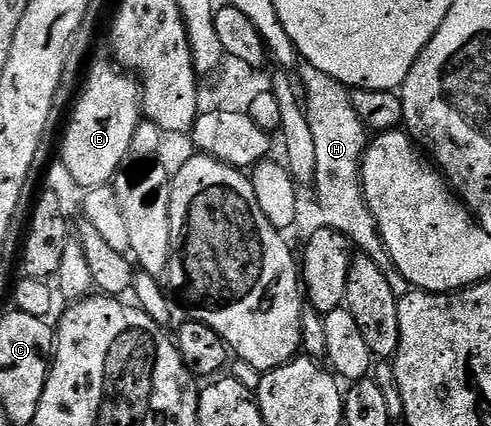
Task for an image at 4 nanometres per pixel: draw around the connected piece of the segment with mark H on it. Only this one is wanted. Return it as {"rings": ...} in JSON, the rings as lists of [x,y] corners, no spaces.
{"rings":[[[301,63],[299,72],[302,105],[307,113],[310,131],[314,134],[317,166],[314,199],[322,210],[325,228],[341,232],[359,255],[370,257],[374,266],[386,274],[386,282],[390,282],[390,290],[394,290],[397,298],[404,296],[410,290],[409,282],[398,270],[398,266],[394,266],[368,204],[364,201],[364,187],[360,185],[360,163],[364,160],[364,149],[368,146],[370,136],[354,110],[352,92],[342,82],[330,78],[330,74],[322,74],[322,70],[313,64]]]}

